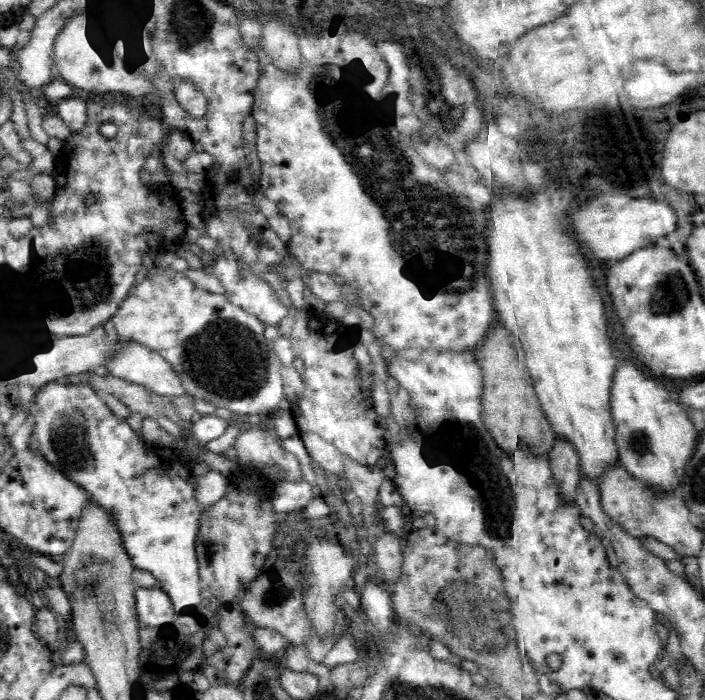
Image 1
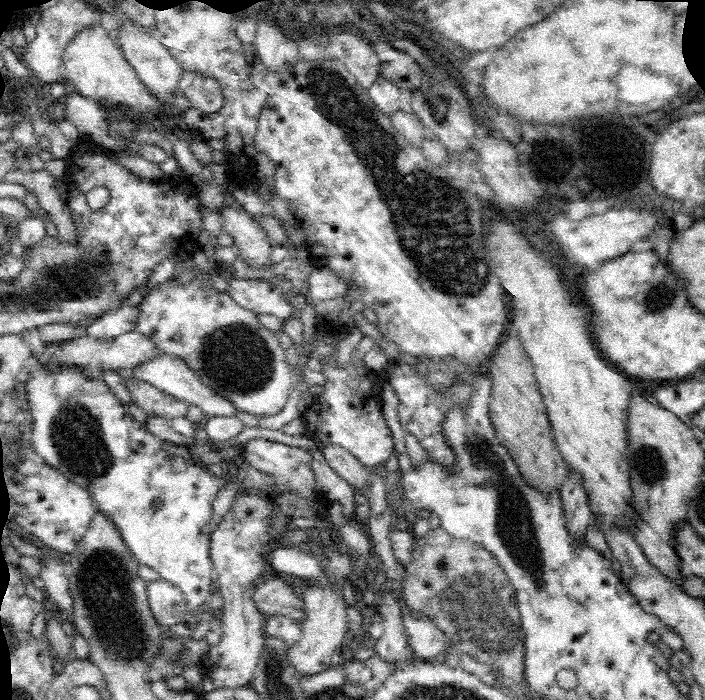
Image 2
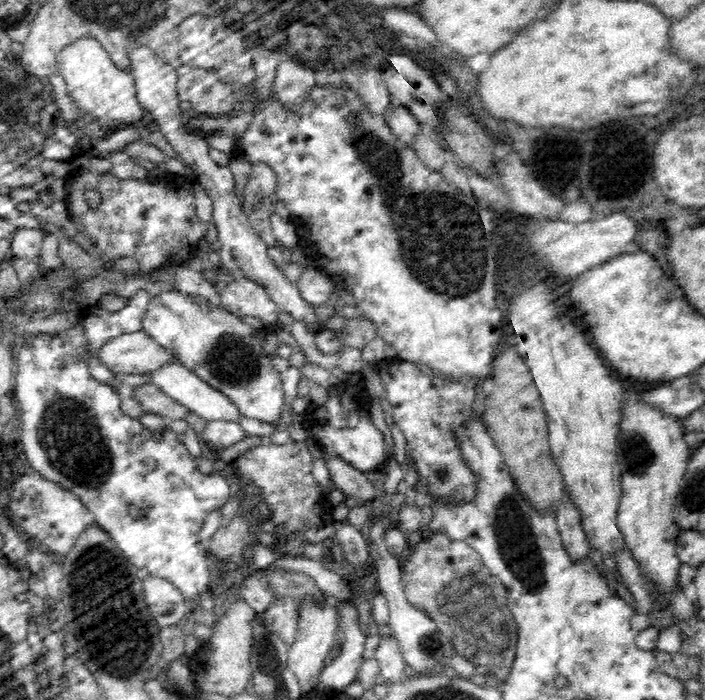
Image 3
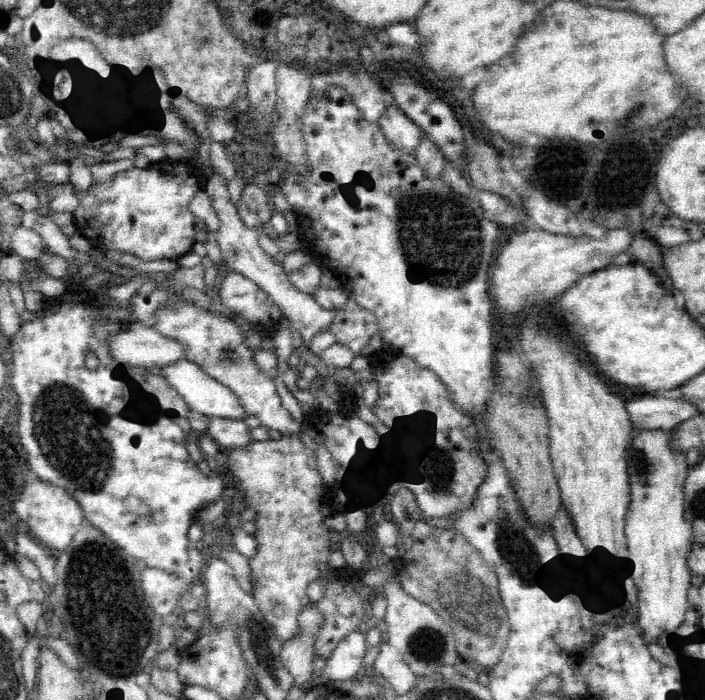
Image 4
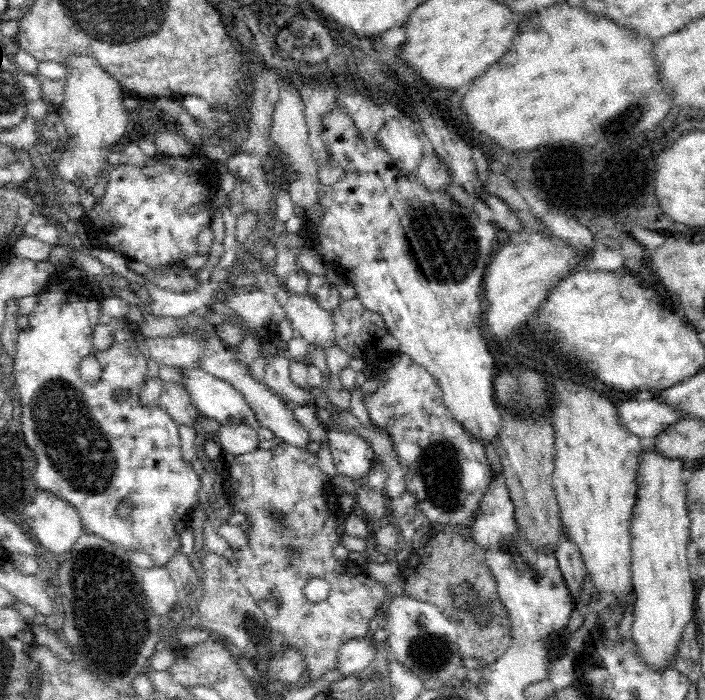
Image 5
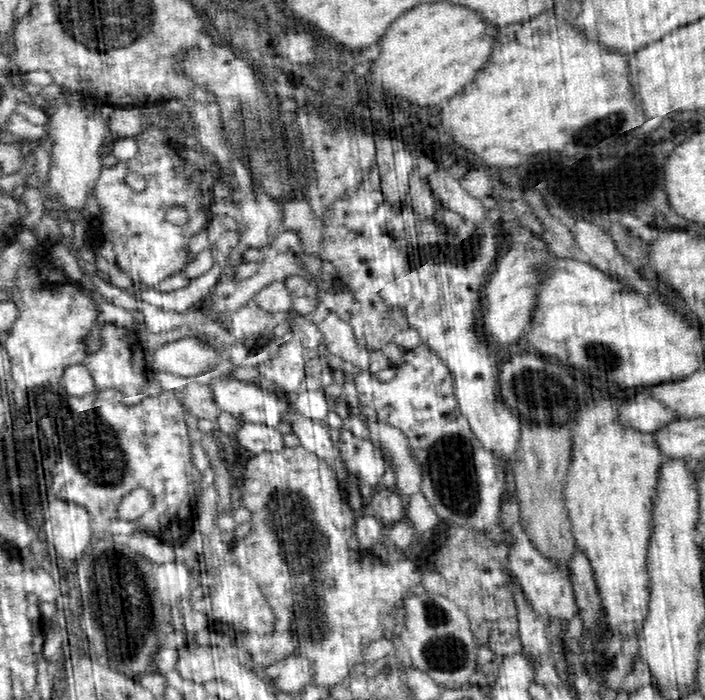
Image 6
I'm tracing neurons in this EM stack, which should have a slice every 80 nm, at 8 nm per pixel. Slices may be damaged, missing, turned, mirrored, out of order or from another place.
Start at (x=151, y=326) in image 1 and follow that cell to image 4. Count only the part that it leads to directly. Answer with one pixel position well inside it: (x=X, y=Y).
(x=211, y=342)

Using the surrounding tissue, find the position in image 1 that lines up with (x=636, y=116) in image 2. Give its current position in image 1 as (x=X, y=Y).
(x=646, y=114)

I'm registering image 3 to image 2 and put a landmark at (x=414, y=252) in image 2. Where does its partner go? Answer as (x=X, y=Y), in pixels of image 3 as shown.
(x=408, y=253)

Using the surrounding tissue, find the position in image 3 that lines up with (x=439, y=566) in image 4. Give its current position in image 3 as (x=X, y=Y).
(x=443, y=574)

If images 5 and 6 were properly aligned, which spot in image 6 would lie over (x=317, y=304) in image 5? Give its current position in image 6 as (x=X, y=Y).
(x=305, y=309)

